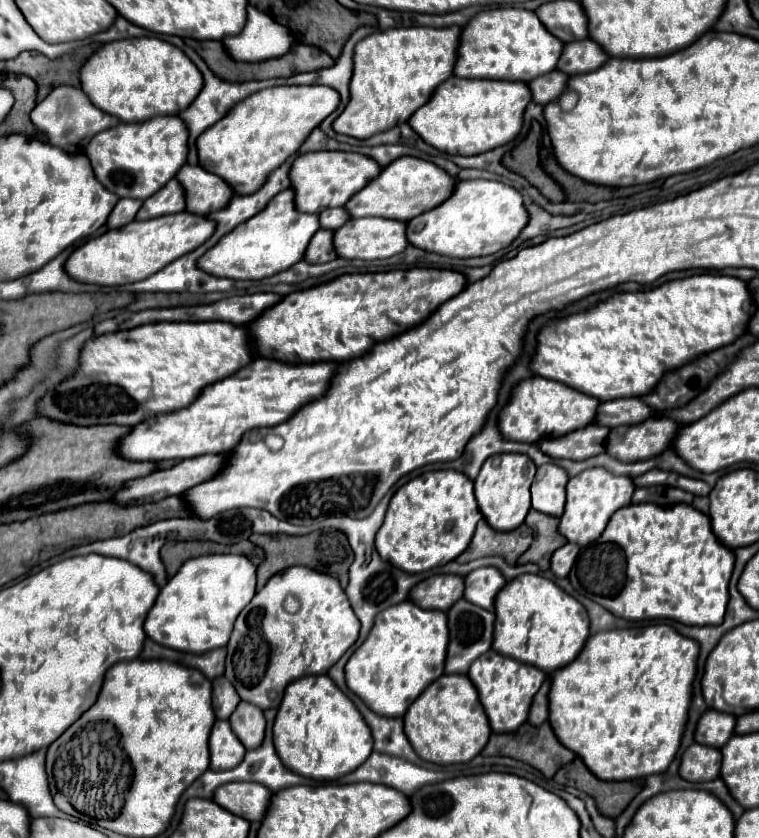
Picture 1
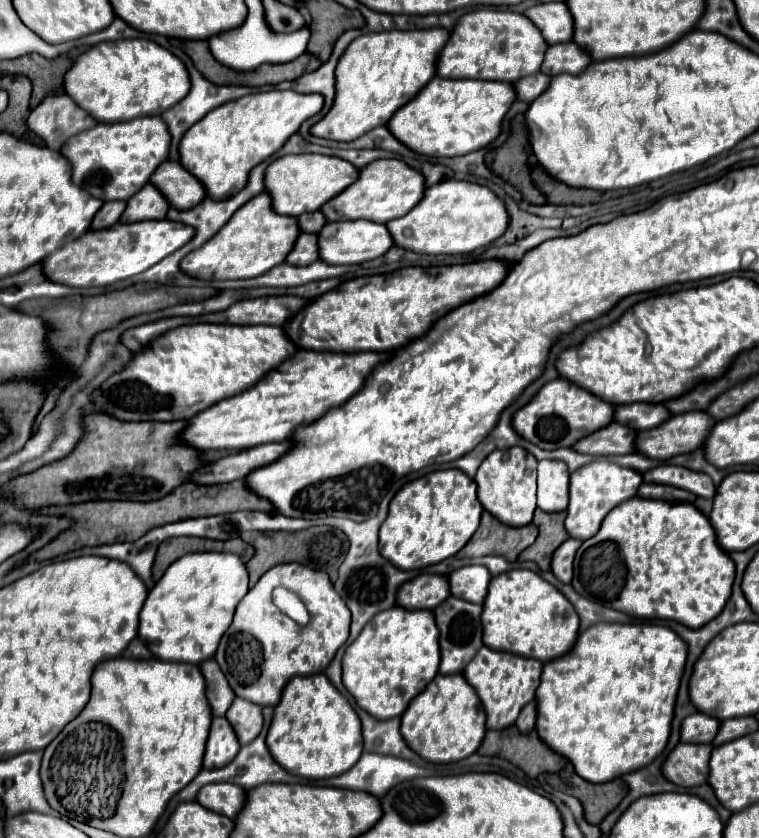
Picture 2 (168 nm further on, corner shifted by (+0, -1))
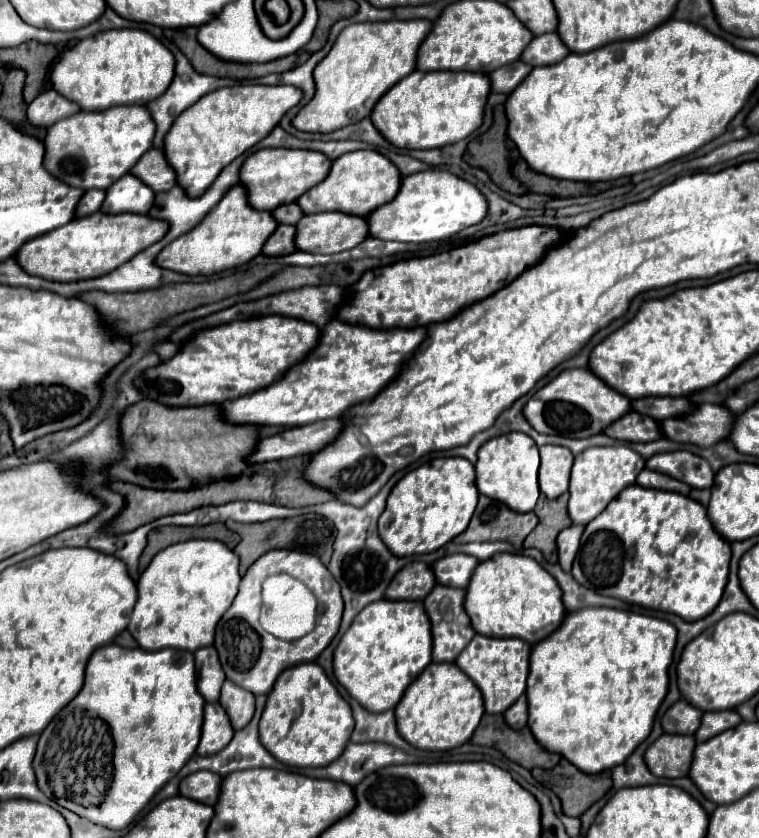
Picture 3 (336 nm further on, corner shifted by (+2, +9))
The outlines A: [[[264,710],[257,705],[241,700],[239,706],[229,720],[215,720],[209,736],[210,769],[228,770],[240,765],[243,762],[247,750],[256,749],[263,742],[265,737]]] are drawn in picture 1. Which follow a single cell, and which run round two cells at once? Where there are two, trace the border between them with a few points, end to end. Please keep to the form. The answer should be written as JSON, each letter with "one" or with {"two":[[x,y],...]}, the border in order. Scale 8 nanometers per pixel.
{"A":{"two":[[229,720],[232,732],[248,749]]}}

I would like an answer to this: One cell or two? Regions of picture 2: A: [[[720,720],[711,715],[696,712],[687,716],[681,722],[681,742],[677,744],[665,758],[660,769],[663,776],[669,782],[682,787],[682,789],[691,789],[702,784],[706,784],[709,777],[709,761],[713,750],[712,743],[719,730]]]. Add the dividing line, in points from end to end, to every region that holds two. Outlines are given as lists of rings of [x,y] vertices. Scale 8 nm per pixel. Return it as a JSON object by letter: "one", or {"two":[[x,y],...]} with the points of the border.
{"A":{"two":[[680,743],[696,744],[711,744]]}}

